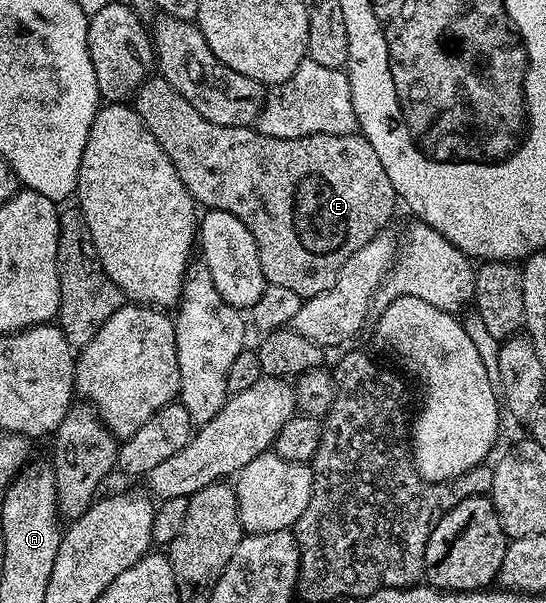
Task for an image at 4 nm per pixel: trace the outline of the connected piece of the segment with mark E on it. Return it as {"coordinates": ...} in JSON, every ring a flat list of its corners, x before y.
{"coordinates":[[161,76,148,77,146,82,139,85,139,91,135,93,133,99,133,109,141,116,145,128,149,128,149,132,153,132,153,136,157,140,157,144,161,144,165,156,169,156,169,160,173,160,173,168,177,168,177,176,181,176,181,184,185,184,185,188,191,193,196,203,207,210,227,210,233,216,237,216,237,220,241,220,241,224,245,224,245,228,249,228,249,232,253,232,253,240,257,240,257,256,261,256,261,272,267,283,281,284,281,288,290,288,304,300,325,292,333,285,338,280,338,273,341,272,345,262,363,245,384,233,388,229,386,227,387,221,395,214,397,195,393,184,385,172,385,167,381,165,381,159,377,156,377,152,373,152,373,144,369,144,369,140,363,137,362,133,309,134,300,138,267,138,251,126,213,124,209,120,205,120,205,116,201,116,201,112,197,112,197,108,193,108,193,104,189,104,189,100,185,100,185,96,181,96,181,92,174,90]]}

